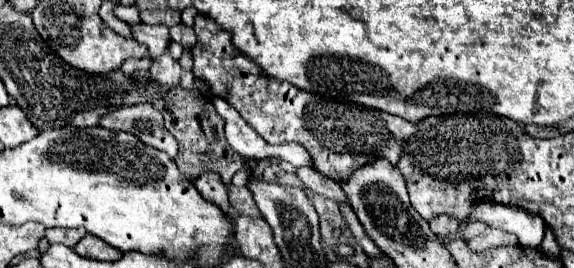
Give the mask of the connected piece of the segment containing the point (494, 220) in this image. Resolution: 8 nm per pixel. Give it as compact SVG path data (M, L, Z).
M482 200L472 208L470 222L480 220L490 228L500 228L514 232L520 246L536 248L544 240L544 220L538 214L524 212L524 208L508 208L506 204L492 204L492 200Z

